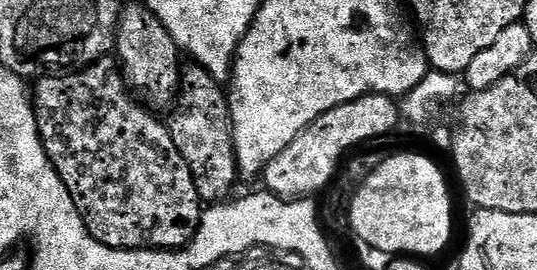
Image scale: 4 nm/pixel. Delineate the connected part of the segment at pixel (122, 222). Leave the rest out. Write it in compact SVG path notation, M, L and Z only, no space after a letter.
M105 56L75 72L41 77L35 86L36 127L44 142L44 151L62 184L66 184L88 234L115 250L178 250L188 245L200 226L202 213L194 176L190 168L186 168L182 152L174 148L167 125L159 122L152 115L155 113L130 93L119 65Z

